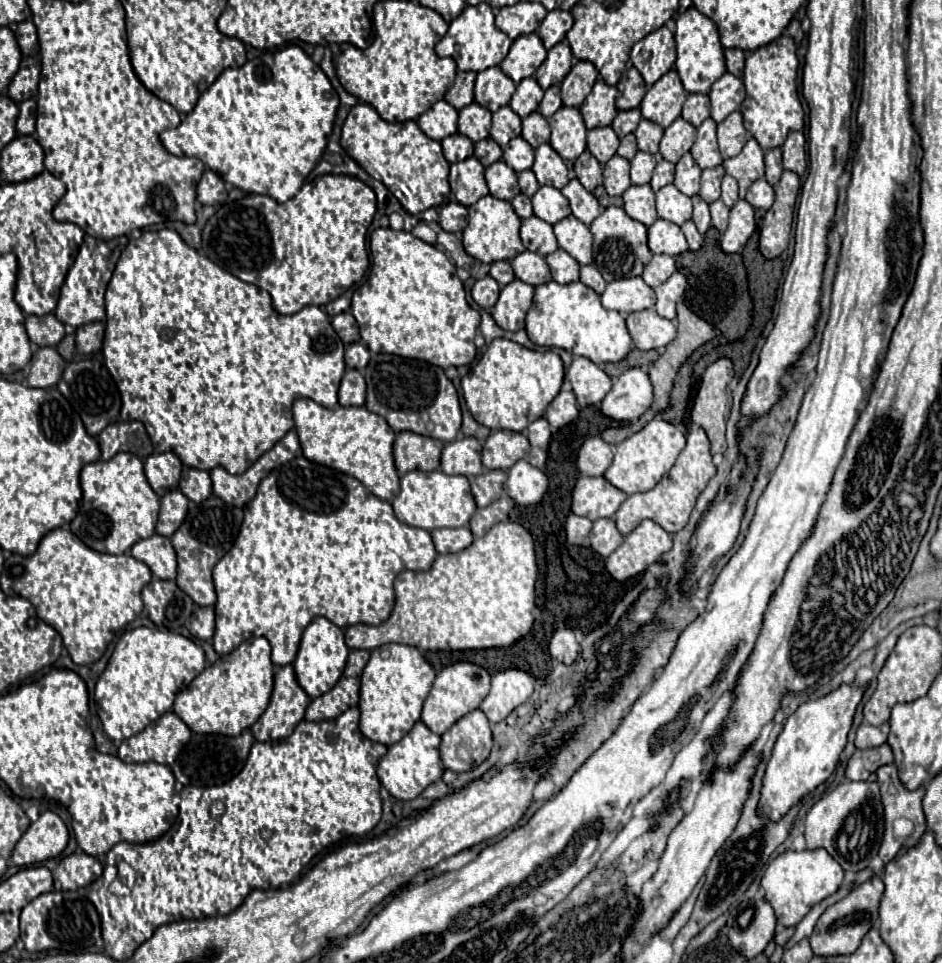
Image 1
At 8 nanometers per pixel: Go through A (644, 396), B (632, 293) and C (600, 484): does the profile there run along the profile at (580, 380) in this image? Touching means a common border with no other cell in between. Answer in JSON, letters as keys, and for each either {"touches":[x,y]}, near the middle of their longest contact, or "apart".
{"A":{"touches":[606,394]},"B":"apart","C":"apart"}

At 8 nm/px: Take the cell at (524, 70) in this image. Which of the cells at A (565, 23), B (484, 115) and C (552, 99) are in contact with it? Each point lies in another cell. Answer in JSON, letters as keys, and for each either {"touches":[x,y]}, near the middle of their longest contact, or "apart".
{"A":{"touches":[541,40]},"B":"apart","C":"apart"}

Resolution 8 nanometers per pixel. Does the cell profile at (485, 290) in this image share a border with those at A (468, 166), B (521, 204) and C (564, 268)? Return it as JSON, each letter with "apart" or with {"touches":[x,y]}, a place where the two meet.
{"A":"apart","B":"apart","C":"apart"}

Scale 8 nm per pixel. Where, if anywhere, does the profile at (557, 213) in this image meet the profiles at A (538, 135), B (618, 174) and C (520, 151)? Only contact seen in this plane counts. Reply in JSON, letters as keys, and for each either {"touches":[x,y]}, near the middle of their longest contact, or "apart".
{"A":"apart","B":"apart","C":"apart"}

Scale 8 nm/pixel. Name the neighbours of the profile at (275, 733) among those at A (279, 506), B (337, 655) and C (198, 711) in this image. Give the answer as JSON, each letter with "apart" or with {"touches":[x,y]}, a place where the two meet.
{"A":{"touches":[283,664]},"B":{"touches":[299,684]},"C":{"touches":[269,698]}}

